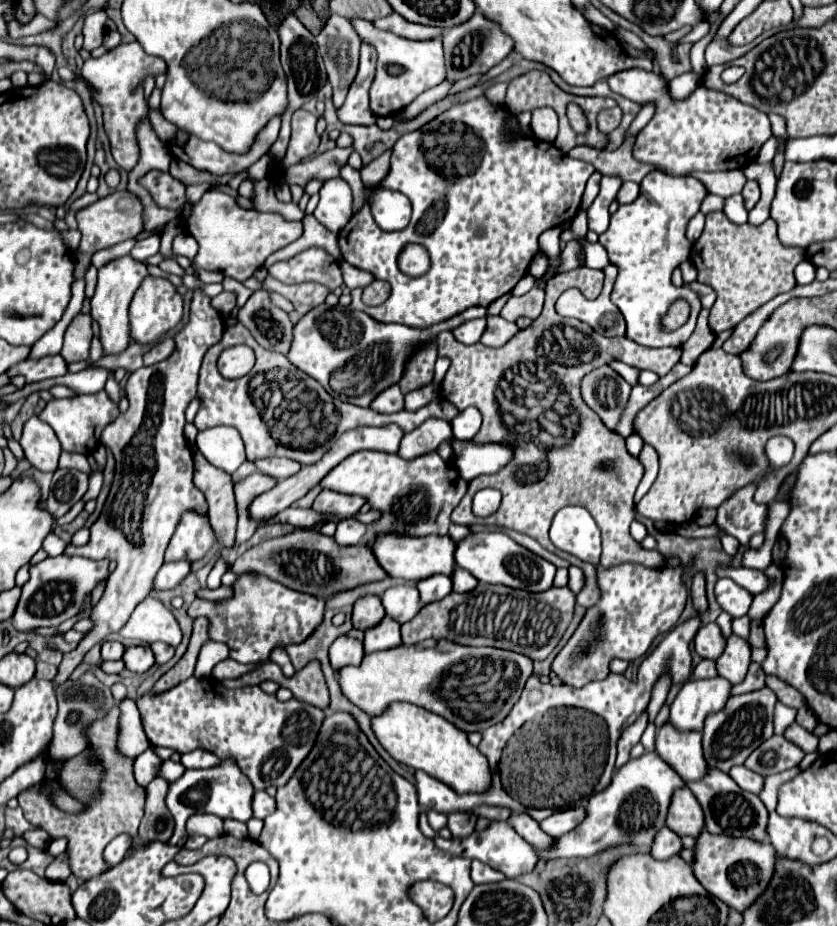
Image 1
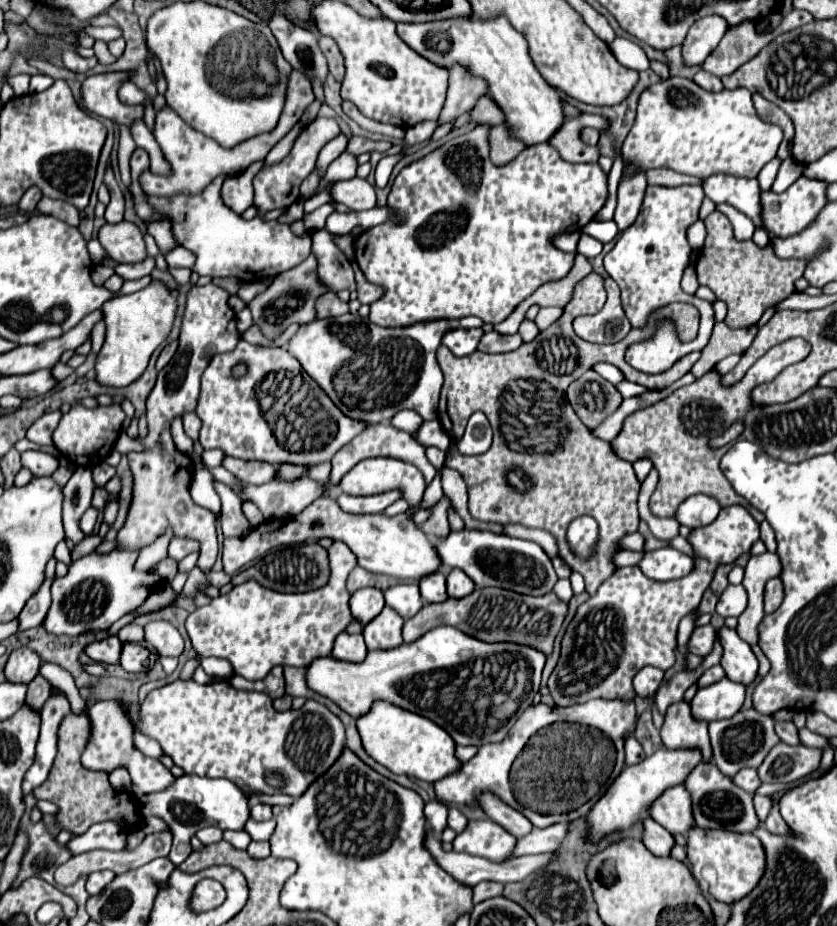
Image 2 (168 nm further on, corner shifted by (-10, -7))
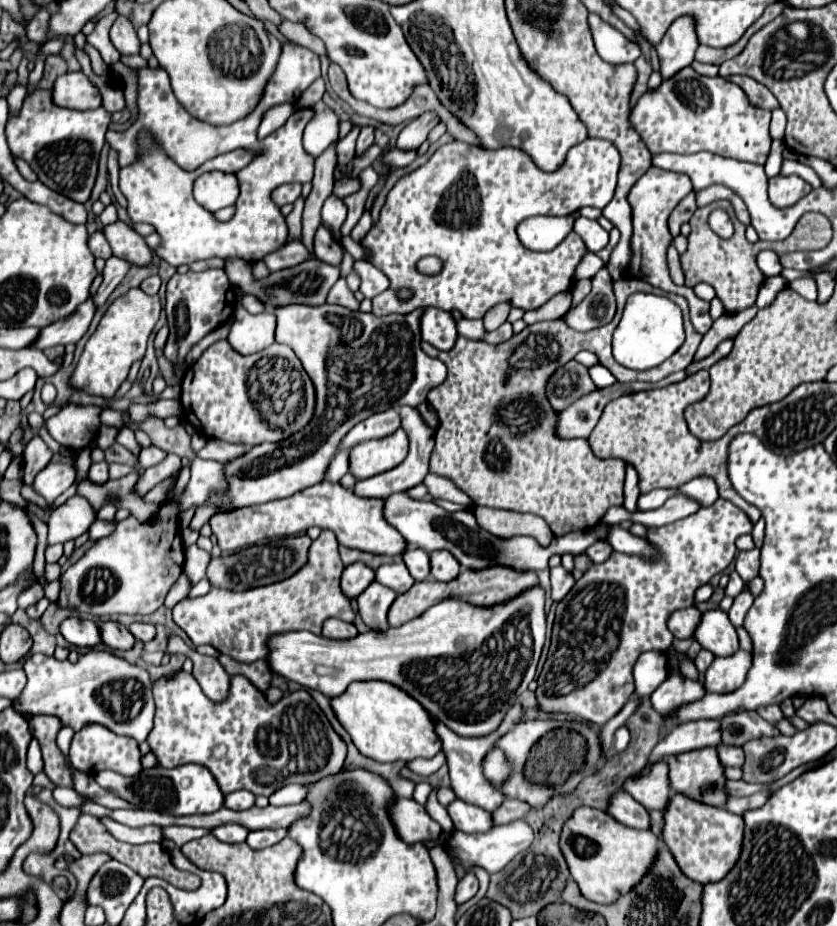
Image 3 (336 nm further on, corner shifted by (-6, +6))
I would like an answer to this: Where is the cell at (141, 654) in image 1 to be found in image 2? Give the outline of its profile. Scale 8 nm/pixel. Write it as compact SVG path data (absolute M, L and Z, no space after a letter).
M124 644L122 646L122 656L120 656L120 666L126 672L148 672L154 666L154 654L142 646L142 644Z

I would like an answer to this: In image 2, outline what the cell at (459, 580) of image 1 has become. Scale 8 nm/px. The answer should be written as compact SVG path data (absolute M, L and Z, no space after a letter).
M452 568L446 576L446 592L450 598L464 598L474 590L474 582L470 582L470 578L460 570L460 568Z

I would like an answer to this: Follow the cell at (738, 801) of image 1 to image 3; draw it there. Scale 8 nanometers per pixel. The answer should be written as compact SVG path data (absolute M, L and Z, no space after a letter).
M706 747L698 751L688 751L686 755L676 755L674 759L668 759L670 767L670 791L672 795L686 795L694 801L712 805L712 807L724 807L728 801L726 793L726 775L724 765L718 759L716 747Z

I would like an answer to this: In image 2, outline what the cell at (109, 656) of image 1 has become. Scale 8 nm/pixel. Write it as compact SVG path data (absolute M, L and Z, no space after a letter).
M108 636L104 640L96 640L84 648L84 652L94 662L100 662L100 664L118 664L120 650L122 650L122 642L118 640L118 636Z

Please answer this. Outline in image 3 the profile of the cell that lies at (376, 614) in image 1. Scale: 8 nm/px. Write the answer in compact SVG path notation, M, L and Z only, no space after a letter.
M352 563L342 573L342 593L348 599L356 599L374 581L374 577L374 569L366 567L364 563Z

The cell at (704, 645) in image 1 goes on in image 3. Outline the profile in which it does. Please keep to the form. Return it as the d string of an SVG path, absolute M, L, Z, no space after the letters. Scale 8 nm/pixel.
M688 607L682 611L674 611L668 619L668 627L676 639L690 639L694 637L694 629L698 627L702 613L696 607Z

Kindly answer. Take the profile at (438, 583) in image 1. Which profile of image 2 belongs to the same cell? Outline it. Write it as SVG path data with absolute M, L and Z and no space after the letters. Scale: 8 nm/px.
M436 572L432 576L424 576L420 580L420 594L424 598L424 602L436 604L448 598L446 594L446 576L442 572Z

